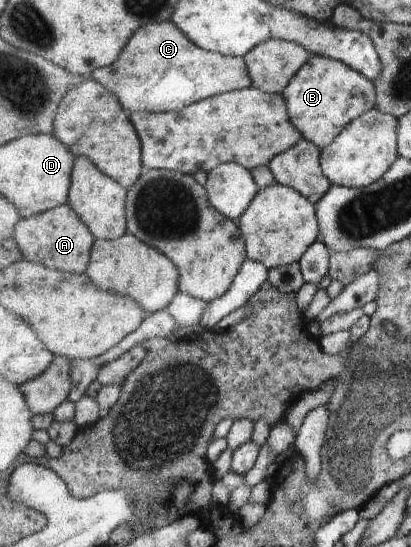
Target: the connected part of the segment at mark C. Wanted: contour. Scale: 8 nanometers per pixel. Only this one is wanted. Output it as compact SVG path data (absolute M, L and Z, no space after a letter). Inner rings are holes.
M172 20L145 24L134 34L120 58L113 64L96 69L91 77L110 89L129 112L176 112L217 94L234 92L254 85L246 59L208 52L195 45Z

